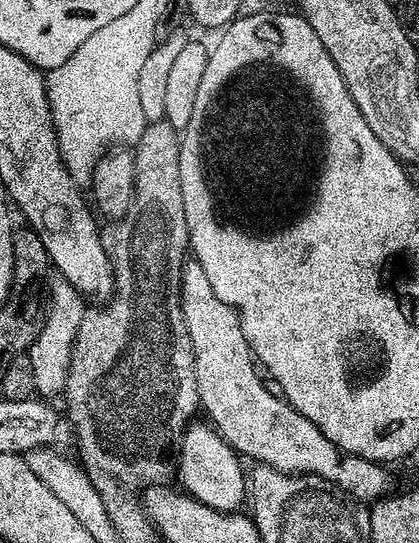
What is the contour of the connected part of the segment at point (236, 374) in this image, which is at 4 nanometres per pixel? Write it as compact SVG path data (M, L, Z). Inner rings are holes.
M190 259L181 270L181 317L193 347L193 365L195 366L195 382L197 393L201 399L200 407L206 412L208 423L216 428L217 433L230 444L233 451L242 457L250 456L257 464L266 464L280 472L292 472L298 476L318 476L335 486L339 486L349 496L354 496L362 502L380 500L390 491L388 467L382 466L376 460L351 456L348 452L333 445L311 421L303 418L285 399L275 398L265 388L266 381L257 377L259 373L255 357L249 350L249 343L243 334L241 320L237 310L227 306L211 290L211 282L207 282L207 274L203 274L203 266Z

